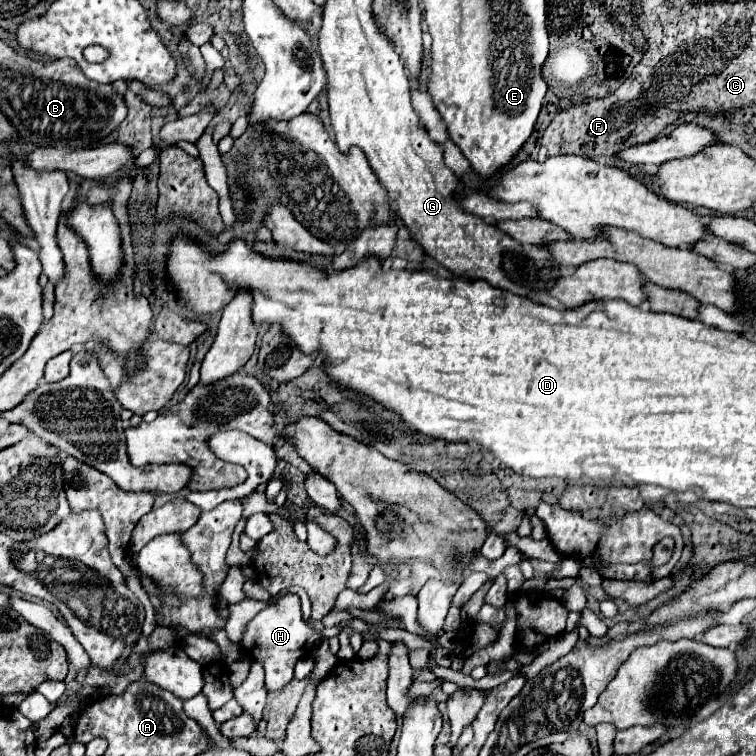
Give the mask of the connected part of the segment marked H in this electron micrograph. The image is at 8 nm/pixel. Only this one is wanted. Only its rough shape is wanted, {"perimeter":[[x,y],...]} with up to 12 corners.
{"perimeter":[[285,594],[245,624],[241,650],[275,692],[321,634]]}

